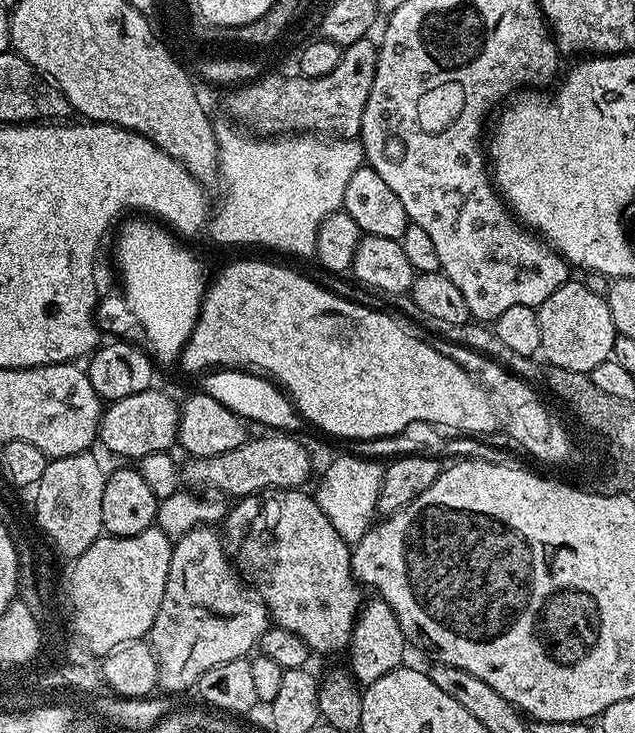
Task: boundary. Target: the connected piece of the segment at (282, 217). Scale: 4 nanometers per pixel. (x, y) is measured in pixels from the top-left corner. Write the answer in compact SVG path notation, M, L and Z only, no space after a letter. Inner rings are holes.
M235 123L215 125L216 145L220 155L219 179L224 179L224 201L220 213L210 220L210 232L220 244L261 244L280 252L311 257L316 250L318 226L330 214L344 206L346 185L354 178L354 170L365 167L364 147L356 138L321 138L316 134L281 134L257 138L245 134Z

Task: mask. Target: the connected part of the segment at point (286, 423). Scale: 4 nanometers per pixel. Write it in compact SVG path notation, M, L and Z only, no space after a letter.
M215 369L205 373L201 380L201 391L216 402L222 402L227 409L246 422L256 422L268 427L265 429L288 434L297 433L304 426L304 419L288 394L263 375L243 369Z

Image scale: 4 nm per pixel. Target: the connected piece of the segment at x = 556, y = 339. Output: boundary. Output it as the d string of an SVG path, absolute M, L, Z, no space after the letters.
M570 278L546 302L542 302L538 309L538 326L542 330L542 342L540 352L543 359L549 364L558 366L562 370L574 370L591 374L598 362L609 359L614 346L614 338L618 335L614 326L614 318L610 314L610 306L603 295L600 296L592 288L579 284L576 278Z

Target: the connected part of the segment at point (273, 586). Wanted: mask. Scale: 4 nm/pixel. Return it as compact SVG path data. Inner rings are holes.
M268 488L252 496L239 497L233 503L236 505L232 504L227 509L222 528L232 536L240 536L244 528L248 528L248 533L241 538L236 552L234 548L234 560L245 585L251 586L255 595L268 605L271 623L277 628L285 628L298 634L298 638L306 642L309 653L343 653L356 625L356 617L360 614L362 588L352 575L350 544L319 508L315 495L308 493L307 496L306 493L307 491L298 488Z

